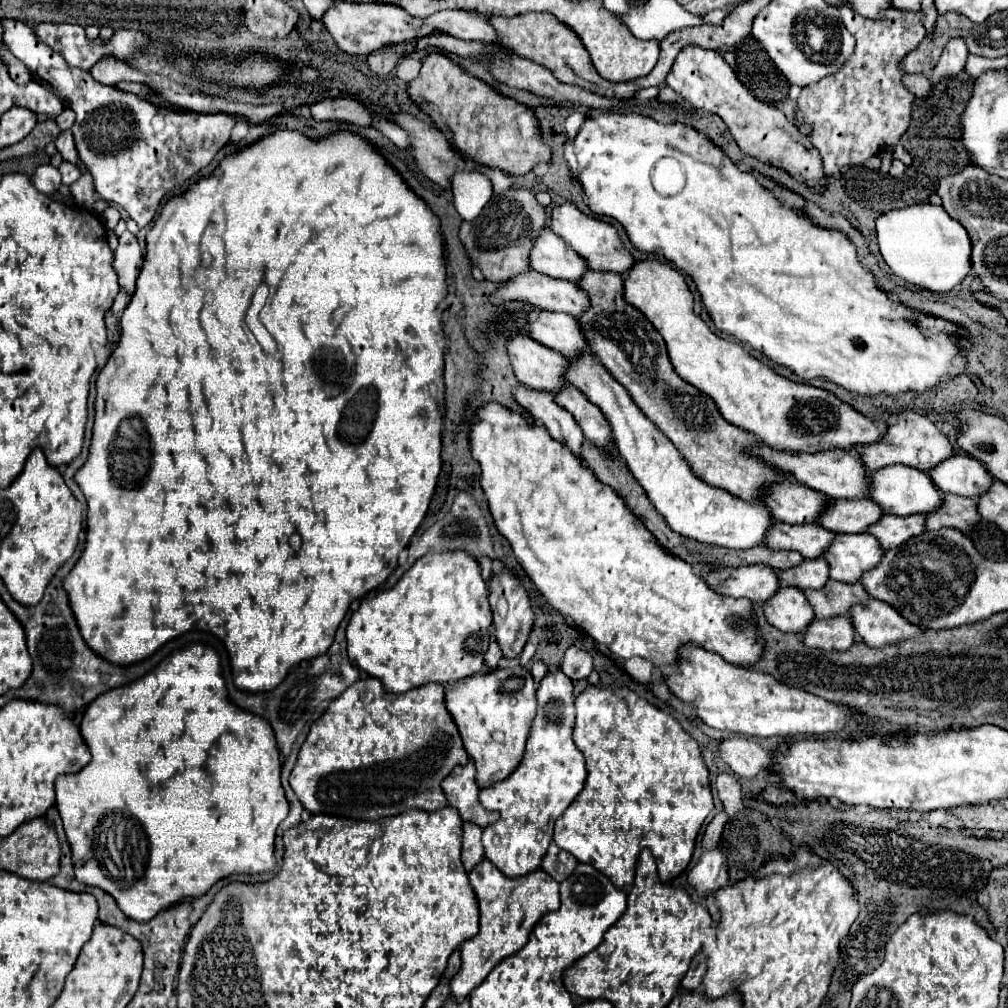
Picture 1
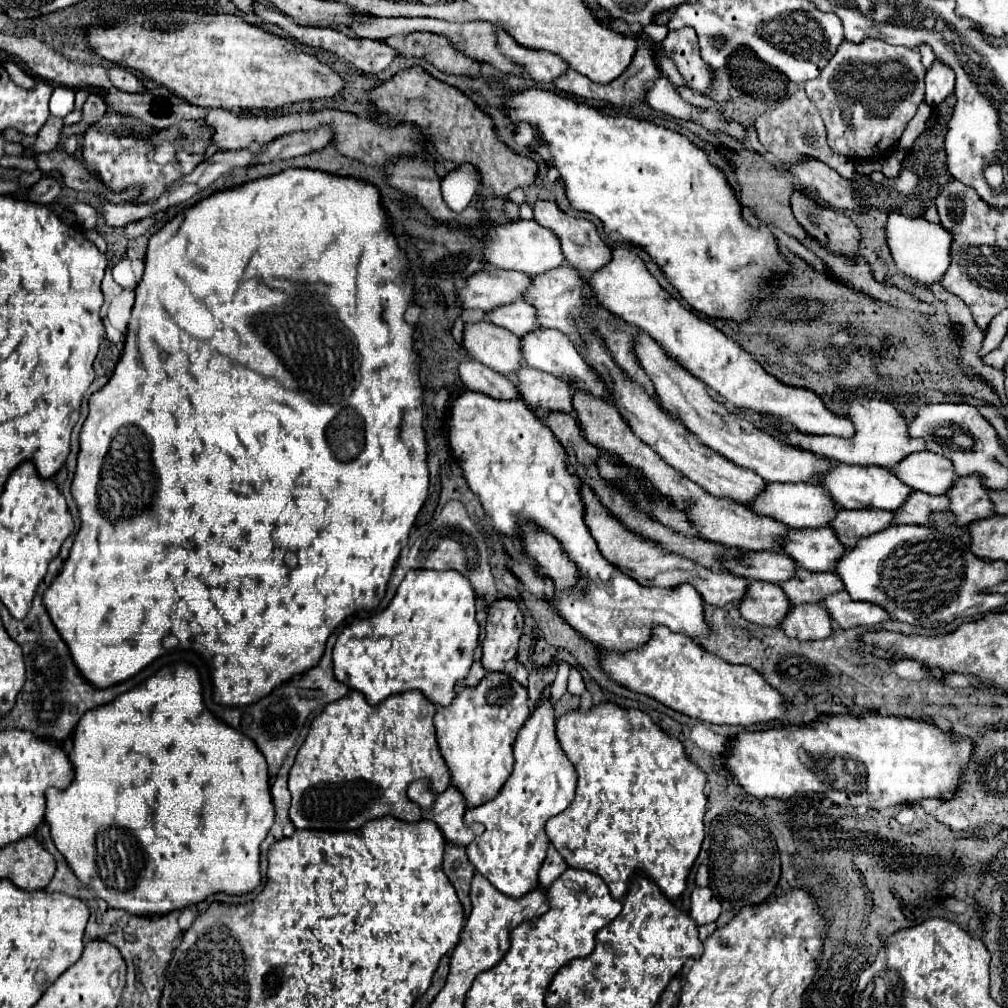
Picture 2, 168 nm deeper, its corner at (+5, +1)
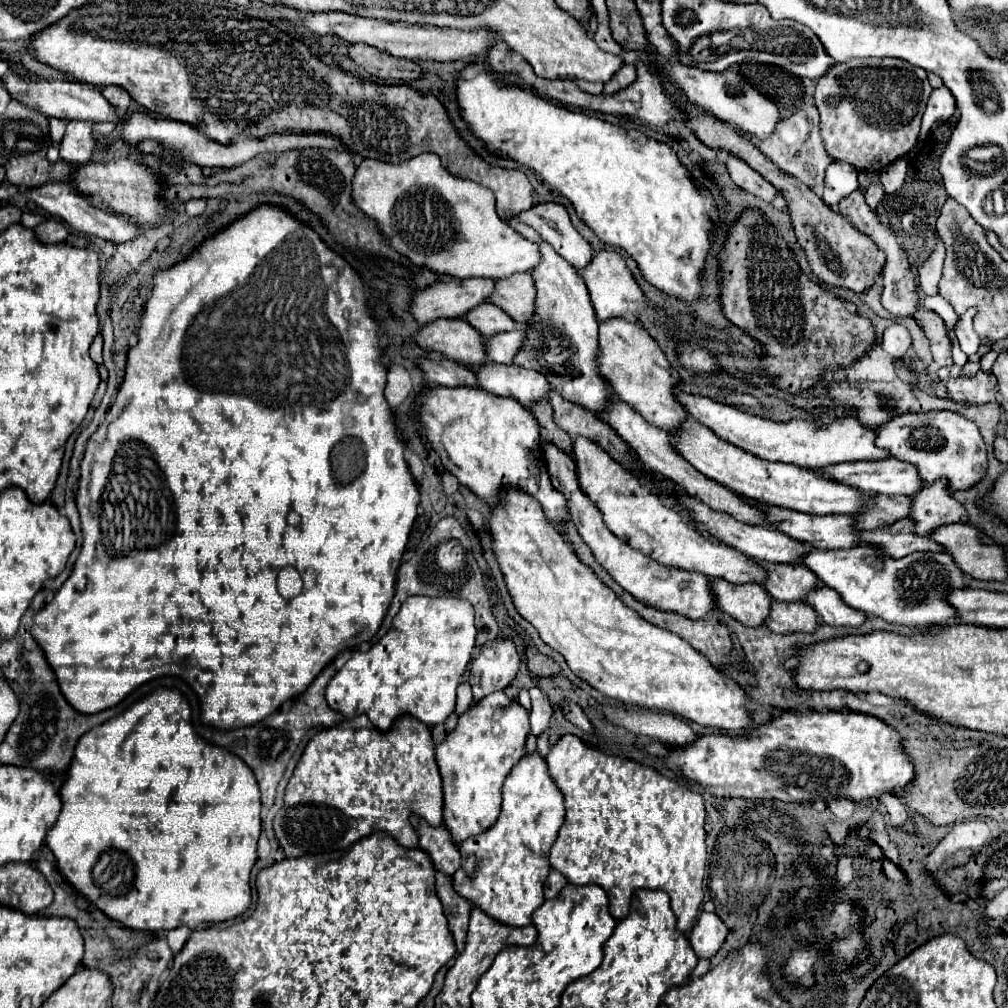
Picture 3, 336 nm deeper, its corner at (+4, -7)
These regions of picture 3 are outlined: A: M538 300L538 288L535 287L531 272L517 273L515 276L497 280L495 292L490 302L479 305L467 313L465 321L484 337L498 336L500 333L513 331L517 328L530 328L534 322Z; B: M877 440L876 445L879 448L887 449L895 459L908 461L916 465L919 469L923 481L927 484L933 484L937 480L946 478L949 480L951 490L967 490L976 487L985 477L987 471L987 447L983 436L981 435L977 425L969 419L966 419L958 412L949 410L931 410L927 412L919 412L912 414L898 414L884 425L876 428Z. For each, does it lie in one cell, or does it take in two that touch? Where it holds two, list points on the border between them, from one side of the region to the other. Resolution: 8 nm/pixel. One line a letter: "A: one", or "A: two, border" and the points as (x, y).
A: two, border (490, 302), (499, 306), (519, 326)
B: one

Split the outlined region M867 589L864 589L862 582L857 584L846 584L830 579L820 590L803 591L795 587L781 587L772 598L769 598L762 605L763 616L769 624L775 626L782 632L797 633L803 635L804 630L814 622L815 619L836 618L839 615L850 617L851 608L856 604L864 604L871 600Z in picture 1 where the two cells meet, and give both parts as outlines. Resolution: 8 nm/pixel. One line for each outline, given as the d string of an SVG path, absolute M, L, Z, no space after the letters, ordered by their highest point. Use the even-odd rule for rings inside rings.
M830 579L820 590L807 590L807 601L814 610L815 619L836 618L839 615L850 617L851 608L872 599L862 582L846 584Z
M781 587L762 607L763 616L769 624L782 632L803 635L814 622L814 610L805 591L795 587Z

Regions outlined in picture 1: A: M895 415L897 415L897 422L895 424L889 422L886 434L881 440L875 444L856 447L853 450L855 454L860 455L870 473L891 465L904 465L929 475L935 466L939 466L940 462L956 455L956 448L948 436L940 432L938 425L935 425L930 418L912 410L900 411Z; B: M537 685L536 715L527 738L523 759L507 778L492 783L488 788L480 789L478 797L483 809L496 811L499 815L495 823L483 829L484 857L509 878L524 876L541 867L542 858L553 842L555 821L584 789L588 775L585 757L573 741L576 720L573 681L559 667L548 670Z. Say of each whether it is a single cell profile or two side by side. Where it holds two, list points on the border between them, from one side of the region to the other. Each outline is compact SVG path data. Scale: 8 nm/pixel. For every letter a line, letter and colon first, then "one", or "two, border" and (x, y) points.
A: one
B: one

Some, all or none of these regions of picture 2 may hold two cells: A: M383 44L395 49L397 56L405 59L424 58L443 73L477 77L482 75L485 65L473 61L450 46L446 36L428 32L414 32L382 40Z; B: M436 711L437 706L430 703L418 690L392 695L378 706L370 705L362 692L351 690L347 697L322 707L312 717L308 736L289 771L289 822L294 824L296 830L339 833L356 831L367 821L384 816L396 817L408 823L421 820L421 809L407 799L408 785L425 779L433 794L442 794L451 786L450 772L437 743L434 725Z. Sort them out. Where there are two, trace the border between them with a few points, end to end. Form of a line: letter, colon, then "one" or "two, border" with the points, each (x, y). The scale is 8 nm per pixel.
A: one
B: one

